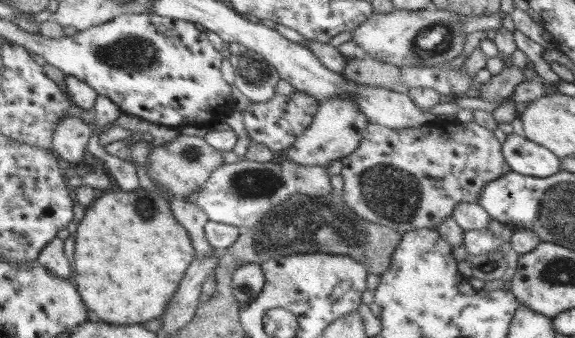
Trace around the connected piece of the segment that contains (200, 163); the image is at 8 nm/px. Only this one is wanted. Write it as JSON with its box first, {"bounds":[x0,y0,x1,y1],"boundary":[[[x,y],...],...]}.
{"bounds":[146,134,224,198],"boundary":[[[179,134],[167,143],[151,144],[146,172],[152,181],[162,184],[168,193],[177,198],[184,198],[202,187],[210,174],[224,163],[222,152],[214,149],[206,140],[199,136]]]}

